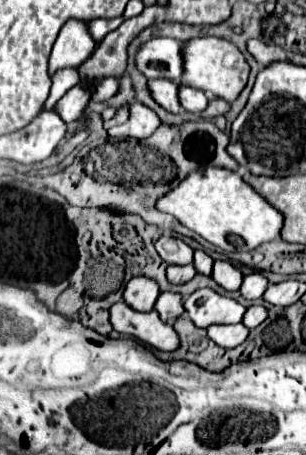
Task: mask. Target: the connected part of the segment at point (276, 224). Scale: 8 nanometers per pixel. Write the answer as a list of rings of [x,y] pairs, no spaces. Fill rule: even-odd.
[[[210,167],[192,171],[176,187],[156,201],[156,209],[174,215],[184,227],[224,251],[252,251],[260,243],[280,237],[282,215],[262,199],[236,171]]]

